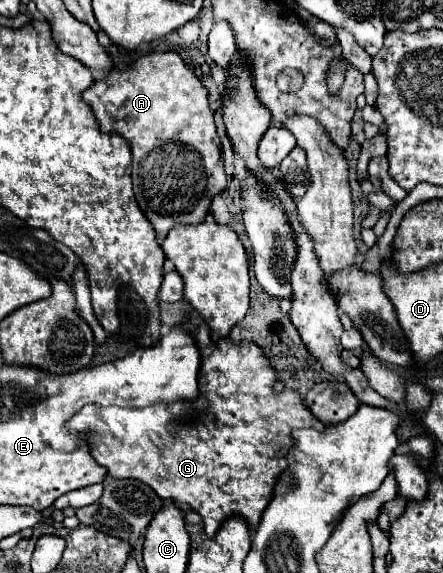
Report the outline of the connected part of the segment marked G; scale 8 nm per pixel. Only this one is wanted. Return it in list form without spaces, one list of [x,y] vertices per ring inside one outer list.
[[[200,324],[198,330],[192,330],[192,336],[196,338],[198,342],[198,348],[200,348],[200,356],[202,356],[202,368],[200,368],[200,398],[196,402],[198,410],[200,410],[200,418],[192,424],[184,424],[180,420],[172,420],[172,418],[180,418],[182,416],[182,406],[180,404],[172,404],[172,406],[150,406],[150,408],[102,408],[102,406],[84,406],[78,414],[72,416],[72,420],[68,422],[68,428],[70,430],[88,430],[90,432],[90,448],[92,448],[92,454],[94,454],[94,460],[98,464],[102,464],[104,468],[108,468],[108,474],[112,478],[136,478],[140,482],[146,482],[162,500],[172,500],[176,504],[180,504],[182,508],[184,506],[190,506],[194,512],[198,512],[204,520],[204,532],[208,538],[214,538],[216,532],[220,530],[220,524],[224,524],[230,516],[240,516],[246,520],[248,528],[250,530],[256,530],[260,518],[262,518],[262,512],[264,508],[268,506],[268,502],[272,500],[272,490],[276,486],[276,478],[288,468],[288,460],[286,460],[286,454],[288,450],[292,448],[292,430],[294,428],[326,428],[324,422],[320,422],[306,406],[304,398],[298,394],[298,390],[290,390],[290,388],[284,388],[282,392],[274,392],[274,384],[278,382],[278,376],[276,376],[276,368],[272,366],[272,362],[268,360],[268,356],[264,354],[262,346],[254,344],[254,342],[238,342],[234,344],[230,338],[220,338],[218,342],[210,338],[210,328],[208,324]]]

